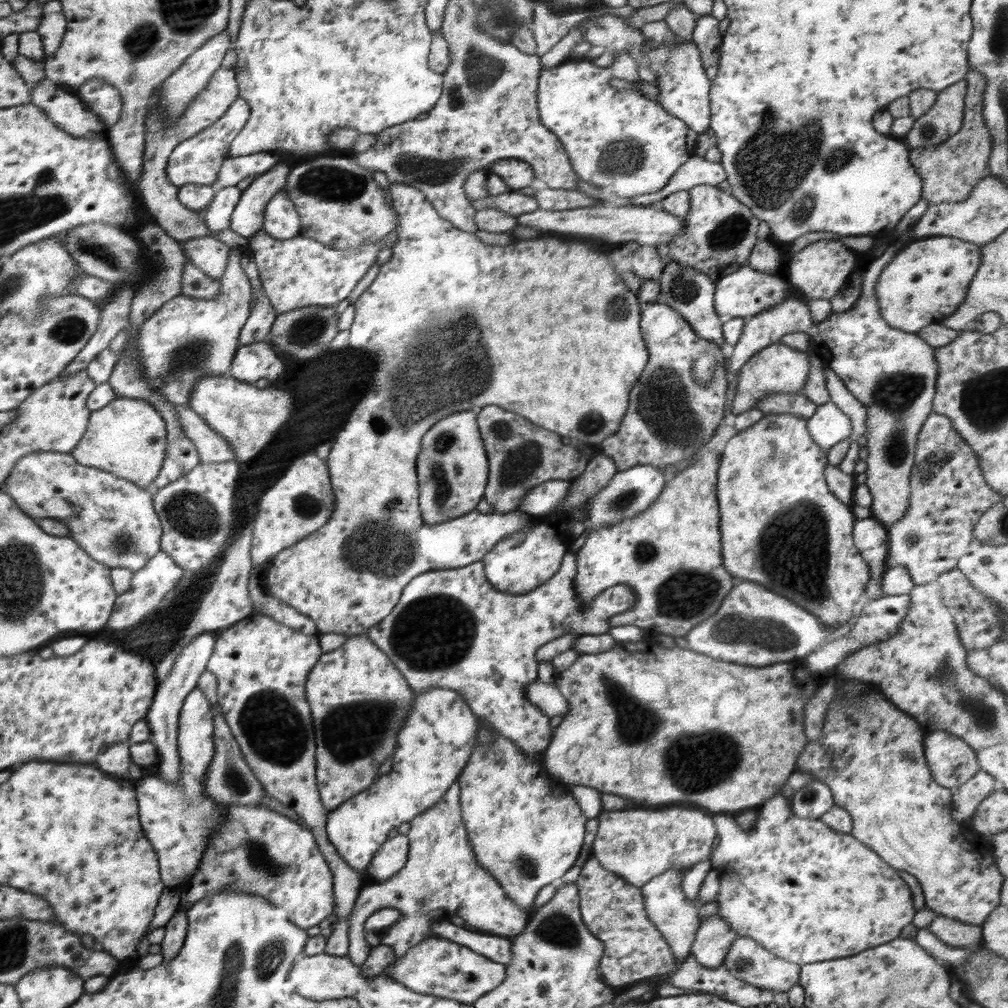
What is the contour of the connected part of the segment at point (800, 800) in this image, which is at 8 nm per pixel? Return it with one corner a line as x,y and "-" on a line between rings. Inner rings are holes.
813,780
800,788
790,800
793,813
800,818
819,819
834,805
831,788

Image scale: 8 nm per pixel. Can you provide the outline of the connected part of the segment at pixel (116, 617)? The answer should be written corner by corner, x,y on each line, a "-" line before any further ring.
159,551
143,569
133,572
131,585
128,590
117,595
112,614
106,622
106,628
110,630
122,630
124,628
134,627
147,616
155,612
164,603
165,596
172,590
178,581
187,575
186,570
182,570
170,555

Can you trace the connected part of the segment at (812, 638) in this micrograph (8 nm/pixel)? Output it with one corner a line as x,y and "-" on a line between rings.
742,581
742,583
730,589
714,615
700,622
684,637
688,649
721,661
735,662
751,667
801,661
814,650
818,650
824,642
831,640
830,638
834,634
832,629
820,624
814,614
808,614
806,611
804,607
798,606
795,602
789,601
788,598
779,594
774,594
774,591
766,590
764,586
757,582

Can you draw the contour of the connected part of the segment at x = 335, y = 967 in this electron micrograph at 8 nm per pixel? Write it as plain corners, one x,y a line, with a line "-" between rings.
320,953
318,956
306,956
294,964
294,968
288,974
288,982
294,984
294,992
298,995
314,1001
326,1001
329,999
352,998
356,1000
358,988
363,979
360,974
360,966
354,965
348,956
332,956

